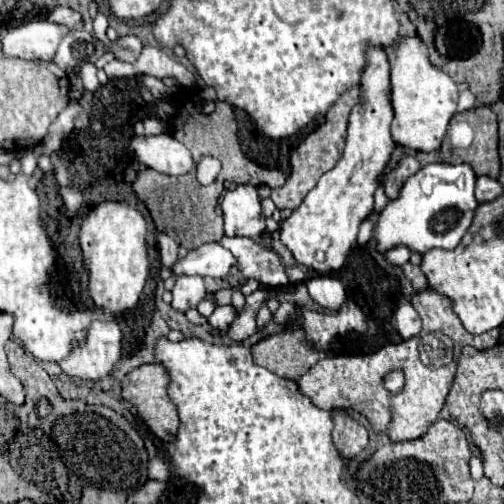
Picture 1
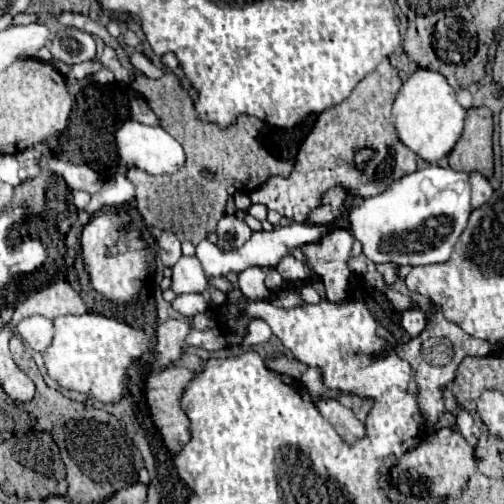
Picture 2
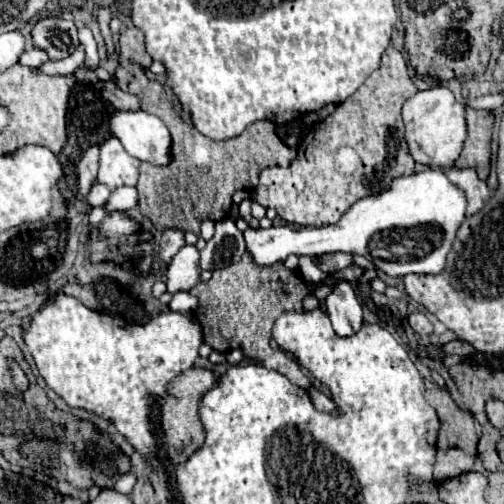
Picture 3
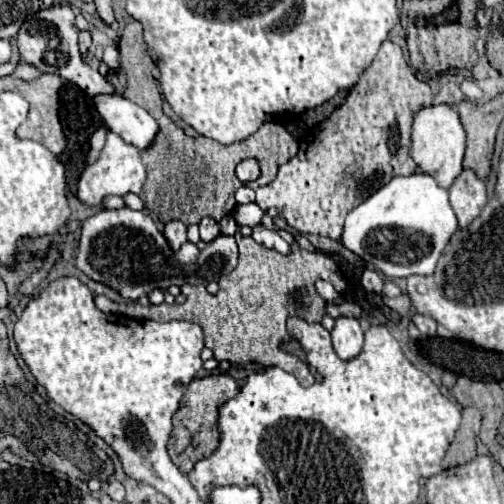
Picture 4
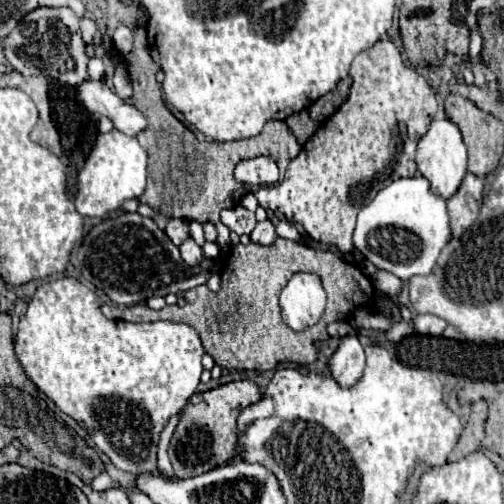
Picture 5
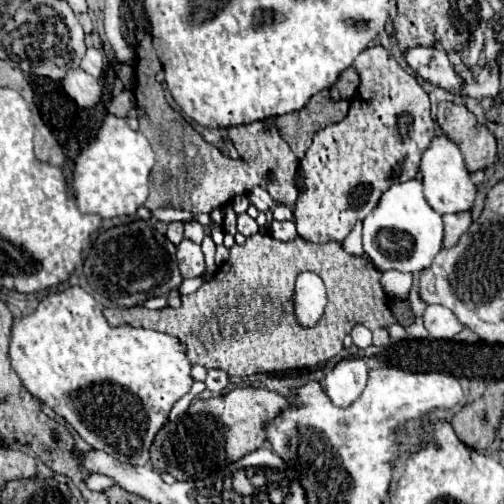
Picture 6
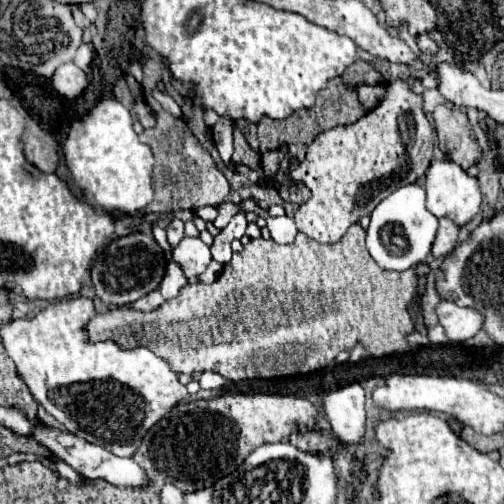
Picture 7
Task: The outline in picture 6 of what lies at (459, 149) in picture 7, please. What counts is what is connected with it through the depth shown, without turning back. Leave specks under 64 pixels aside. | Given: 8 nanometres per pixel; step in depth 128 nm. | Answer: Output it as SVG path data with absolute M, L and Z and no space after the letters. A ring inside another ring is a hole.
M442 102L438 106L438 126L462 152L466 168L470 172L488 168L496 160L496 140L478 124L474 114L464 104Z

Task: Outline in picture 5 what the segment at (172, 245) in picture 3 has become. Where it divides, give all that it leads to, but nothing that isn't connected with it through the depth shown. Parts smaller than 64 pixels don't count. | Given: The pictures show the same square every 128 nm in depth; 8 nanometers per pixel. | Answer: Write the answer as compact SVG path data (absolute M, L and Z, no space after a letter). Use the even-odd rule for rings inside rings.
M172 218L166 226L166 234L176 246L180 246L188 238L188 222L180 218Z

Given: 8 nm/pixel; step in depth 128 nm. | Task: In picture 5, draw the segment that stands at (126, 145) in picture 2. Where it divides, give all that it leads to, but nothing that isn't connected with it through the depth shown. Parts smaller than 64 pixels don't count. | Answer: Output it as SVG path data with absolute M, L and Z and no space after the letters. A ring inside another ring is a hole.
M84 80L78 86L78 98L86 106L86 110L90 110L92 114L108 116L114 122L114 128L124 134L138 134L146 128L144 116L134 106L120 100L102 80Z

